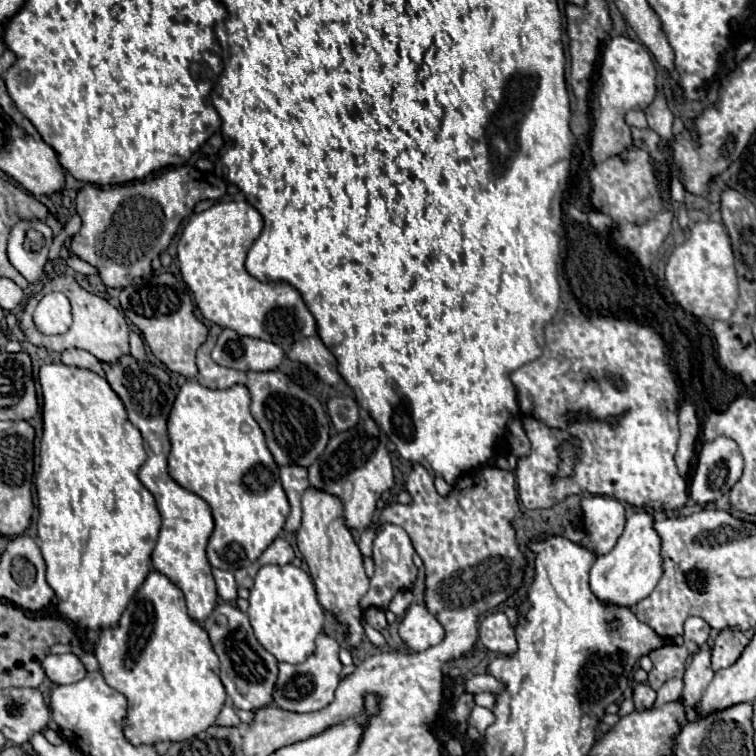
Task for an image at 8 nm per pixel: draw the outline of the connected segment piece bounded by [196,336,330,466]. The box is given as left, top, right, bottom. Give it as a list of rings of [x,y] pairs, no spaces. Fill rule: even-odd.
[[[210,336],[198,350],[196,364],[198,364],[198,382],[206,388],[230,388],[232,384],[244,384],[252,394],[252,416],[258,420],[266,434],[268,448],[274,460],[282,464],[298,464],[310,466],[326,448],[328,444],[328,420],[320,400],[308,394],[302,386],[292,382],[280,370],[268,372],[240,372],[234,368],[222,368],[214,364],[210,352],[214,348],[216,338]]]

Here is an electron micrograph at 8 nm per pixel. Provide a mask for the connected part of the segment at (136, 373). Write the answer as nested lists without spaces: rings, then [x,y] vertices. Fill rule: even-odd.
[[[132,354],[122,356],[114,364],[102,362],[102,370],[106,374],[108,384],[118,394],[118,398],[124,402],[128,420],[142,432],[144,438],[144,450],[148,454],[148,460],[140,466],[138,478],[144,484],[146,490],[156,498],[158,512],[162,516],[162,528],[156,542],[156,548],[152,550],[152,566],[166,574],[186,596],[188,614],[202,622],[206,620],[216,602],[216,584],[212,578],[212,566],[206,558],[206,546],[208,538],[214,532],[214,518],[210,506],[196,494],[184,490],[178,482],[174,482],[168,474],[168,454],[170,454],[170,438],[168,438],[168,416],[172,410],[172,404],[176,400],[176,392],[170,386],[170,374],[156,364],[150,362],[138,362]]]

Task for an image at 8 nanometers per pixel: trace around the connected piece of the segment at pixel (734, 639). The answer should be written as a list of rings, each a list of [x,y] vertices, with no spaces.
[[[722,630],[712,648],[712,668],[730,668],[742,656],[750,640],[740,630]]]

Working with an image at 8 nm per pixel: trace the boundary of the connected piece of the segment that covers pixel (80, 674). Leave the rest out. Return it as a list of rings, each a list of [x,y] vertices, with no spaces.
[[[50,654],[42,668],[54,684],[74,684],[86,676],[86,666],[76,654]]]

